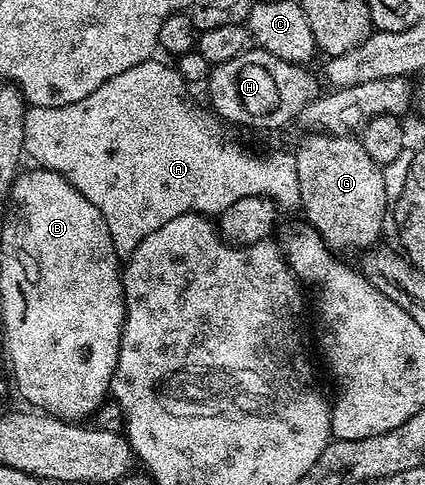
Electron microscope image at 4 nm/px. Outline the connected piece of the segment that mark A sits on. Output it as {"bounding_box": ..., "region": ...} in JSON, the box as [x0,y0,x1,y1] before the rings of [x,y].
{"bounding_box":[24,58,303,254],"region":[[[152,58],[133,66],[129,70],[125,70],[125,74],[117,74],[117,78],[109,78],[109,82],[105,82],[93,94],[89,94],[89,98],[85,98],[81,102],[75,102],[73,106],[63,106],[61,108],[28,107],[25,114],[24,153],[30,159],[32,156],[38,167],[47,168],[50,172],[60,172],[78,192],[85,194],[85,198],[89,198],[89,202],[93,202],[93,206],[97,206],[97,210],[101,210],[101,218],[105,218],[105,226],[109,226],[109,234],[115,243],[115,251],[120,254],[135,252],[140,242],[145,238],[149,238],[149,234],[153,234],[153,230],[165,226],[165,222],[173,222],[178,216],[192,214],[215,218],[218,217],[219,213],[229,210],[229,206],[233,206],[233,202],[238,202],[241,198],[264,196],[272,200],[276,208],[284,213],[298,213],[303,207],[301,186],[297,182],[297,166],[295,165],[294,155],[267,156],[262,160],[261,157],[254,156],[253,153],[246,152],[245,149],[238,148],[237,145],[230,144],[229,141],[222,140],[219,136],[214,136],[203,125],[203,120],[195,113],[194,106],[187,101],[187,92],[189,92],[188,85],[184,84],[178,67],[171,65],[170,68],[169,65],[162,64],[159,58]]]}

